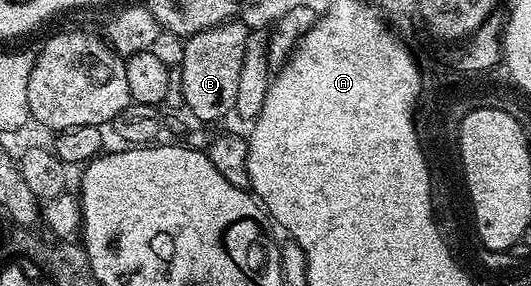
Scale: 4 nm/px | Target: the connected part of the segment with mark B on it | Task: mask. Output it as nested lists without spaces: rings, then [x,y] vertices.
[[[230,21],[195,33],[184,40],[185,52],[181,55],[181,95],[195,118],[213,123],[233,111],[235,96],[239,90],[239,73],[243,70],[250,38],[251,32],[241,21]]]

